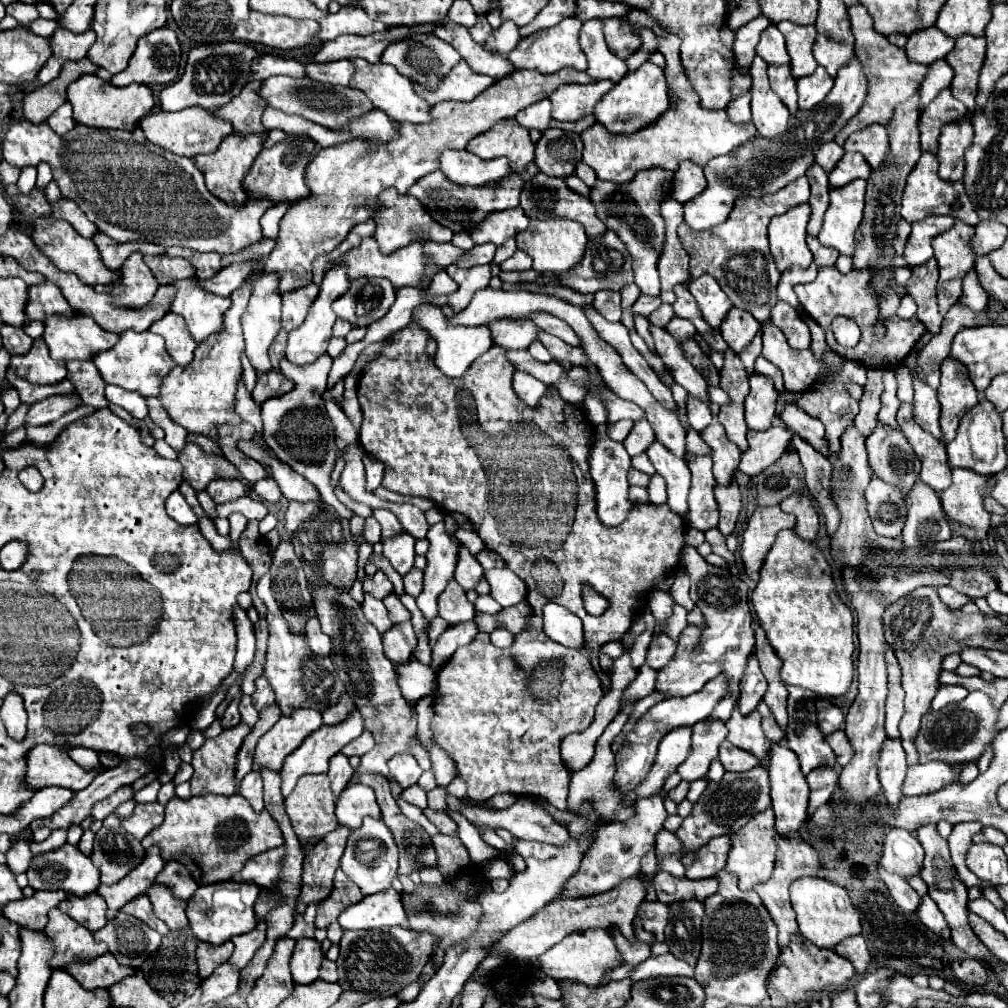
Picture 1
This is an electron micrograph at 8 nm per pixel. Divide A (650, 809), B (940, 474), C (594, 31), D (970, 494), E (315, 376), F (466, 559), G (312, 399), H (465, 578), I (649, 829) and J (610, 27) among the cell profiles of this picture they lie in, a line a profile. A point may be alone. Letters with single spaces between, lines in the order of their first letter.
A I
B
C
D
E G
F H
J

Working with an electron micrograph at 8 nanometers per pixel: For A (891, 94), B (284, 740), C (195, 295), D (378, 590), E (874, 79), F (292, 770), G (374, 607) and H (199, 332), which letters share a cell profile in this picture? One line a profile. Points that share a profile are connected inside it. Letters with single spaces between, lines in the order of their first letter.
A E
B
C H
D
F
G

